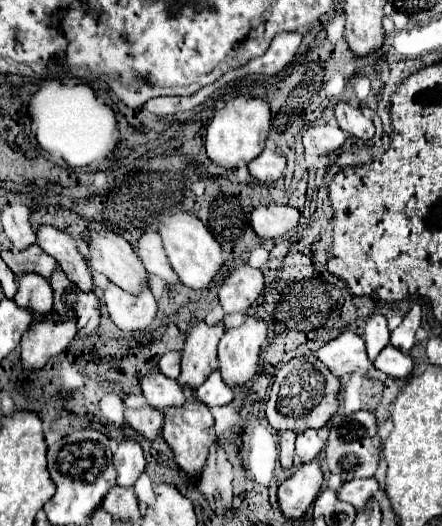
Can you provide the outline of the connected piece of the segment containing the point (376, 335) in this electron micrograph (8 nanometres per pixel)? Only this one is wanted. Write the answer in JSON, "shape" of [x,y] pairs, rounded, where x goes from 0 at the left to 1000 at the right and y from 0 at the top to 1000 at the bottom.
{"shape":[[[839,597],[830,605],[821,646],[830,654],[835,684],[848,684],[848,677],[880,654],[880,624],[871,616],[871,601],[867,597]]]}

